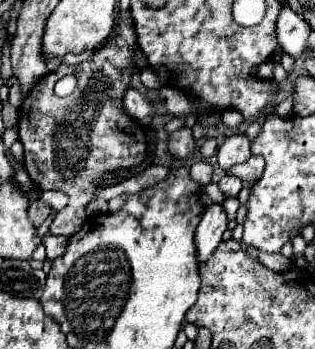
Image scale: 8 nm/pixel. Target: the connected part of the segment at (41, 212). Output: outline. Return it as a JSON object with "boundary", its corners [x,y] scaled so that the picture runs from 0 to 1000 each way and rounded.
{"boundary":[[[108,579],[108,585],[95,585],[95,596],[89,596],[89,625],[95,625],[95,636],[114,648],[114,653],[127,653],[127,642],[159,619],[159,596],[152,596],[152,585],[127,585],[127,579]]]}

